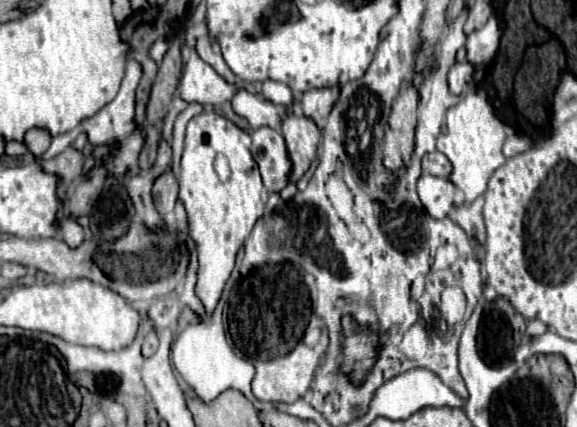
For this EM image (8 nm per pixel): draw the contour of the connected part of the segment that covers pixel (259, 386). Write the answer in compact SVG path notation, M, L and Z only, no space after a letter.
M323 328L321 340L313 348L309 348L301 338L301 342L297 342L297 346L289 350L289 354L281 354L281 358L273 358L273 362L251 362L255 366L255 378L251 384L255 398L263 402L295 402L297 398L301 398L311 386L313 372L323 356L325 346L327 346L327 338Z

